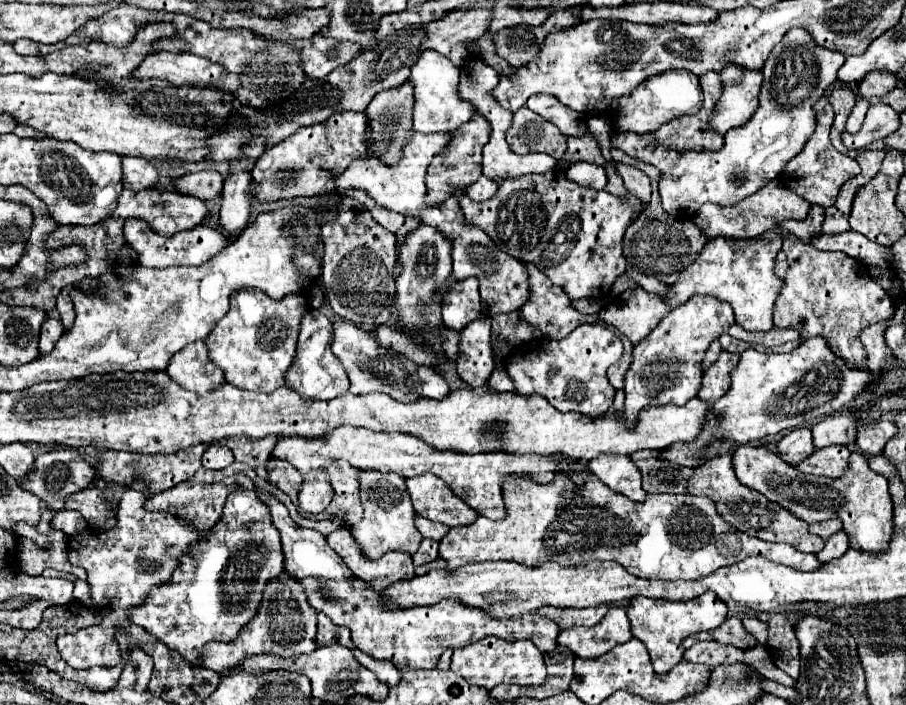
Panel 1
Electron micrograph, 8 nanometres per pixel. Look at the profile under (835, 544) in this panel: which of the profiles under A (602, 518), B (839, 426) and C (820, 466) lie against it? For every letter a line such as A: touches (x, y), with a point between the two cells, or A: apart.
A: touches (819, 559)
B: apart
C: apart

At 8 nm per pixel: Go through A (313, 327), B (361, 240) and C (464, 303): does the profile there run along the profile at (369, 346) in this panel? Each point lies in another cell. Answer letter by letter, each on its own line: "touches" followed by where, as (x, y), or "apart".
A: touches (339, 359)
B: touches (350, 322)
C: apart

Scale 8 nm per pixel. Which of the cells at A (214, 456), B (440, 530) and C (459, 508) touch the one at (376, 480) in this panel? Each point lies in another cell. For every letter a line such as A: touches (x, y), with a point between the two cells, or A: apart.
A: apart
B: touches (417, 527)
C: touches (410, 497)

